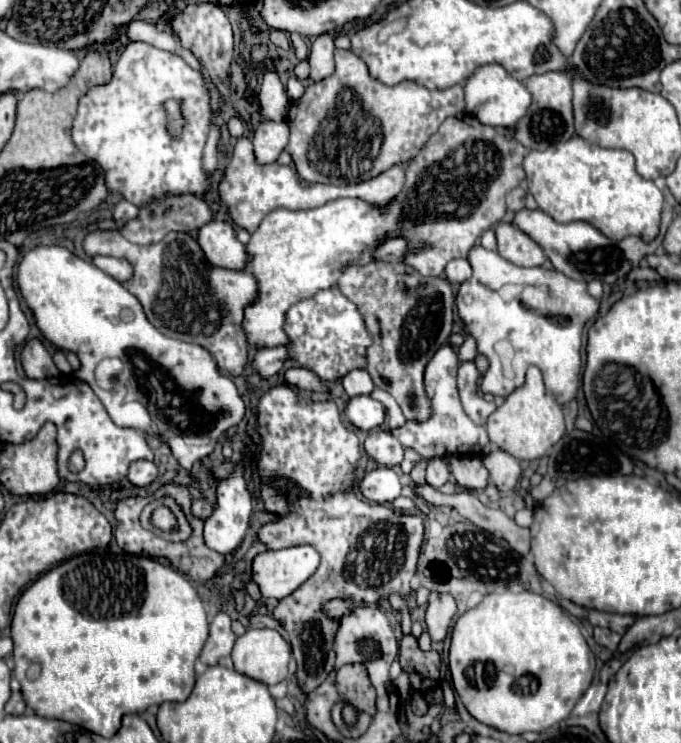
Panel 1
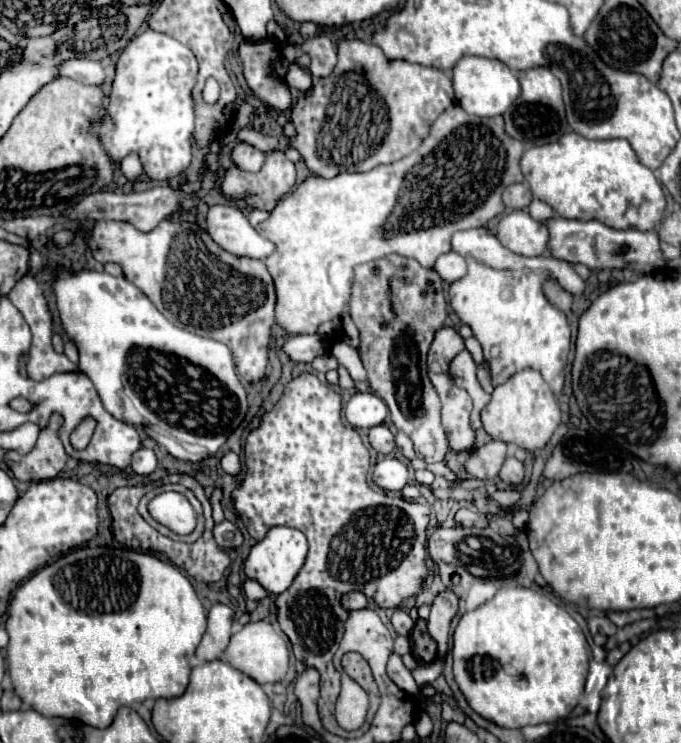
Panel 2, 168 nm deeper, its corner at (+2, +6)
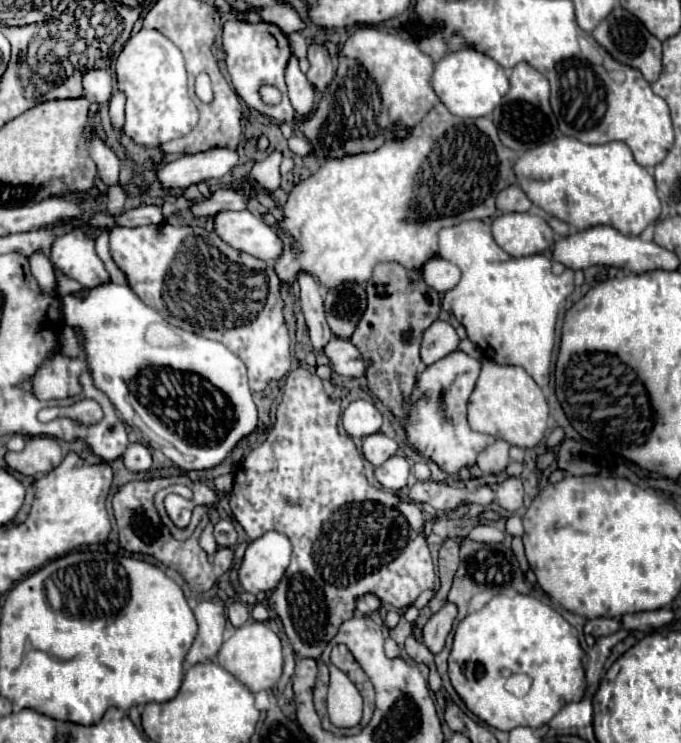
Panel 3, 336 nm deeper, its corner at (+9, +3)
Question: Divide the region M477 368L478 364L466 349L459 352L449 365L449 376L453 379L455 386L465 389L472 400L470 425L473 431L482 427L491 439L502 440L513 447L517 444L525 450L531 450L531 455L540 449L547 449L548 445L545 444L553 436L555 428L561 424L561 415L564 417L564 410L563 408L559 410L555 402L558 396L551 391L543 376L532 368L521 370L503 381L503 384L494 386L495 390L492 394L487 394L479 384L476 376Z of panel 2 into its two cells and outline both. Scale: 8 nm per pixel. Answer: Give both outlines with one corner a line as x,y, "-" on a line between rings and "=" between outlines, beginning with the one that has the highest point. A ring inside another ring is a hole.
464,349
459,352
449,365
449,376
453,379
455,386
465,389
472,400
472,412
470,412
470,425
473,431
482,427
480,412
487,406
491,395
487,394
479,384
476,371
478,364
471,353
=
528,368
516,372
508,380
503,381
503,384
494,386
494,389
487,406
480,412
482,428
491,439
502,440
513,447
517,444
525,450
531,450
531,455
540,449
547,449
548,445
545,444
553,436
555,428
561,424
564,410
563,408
559,410
555,402
558,396
551,391
543,376
536,370

